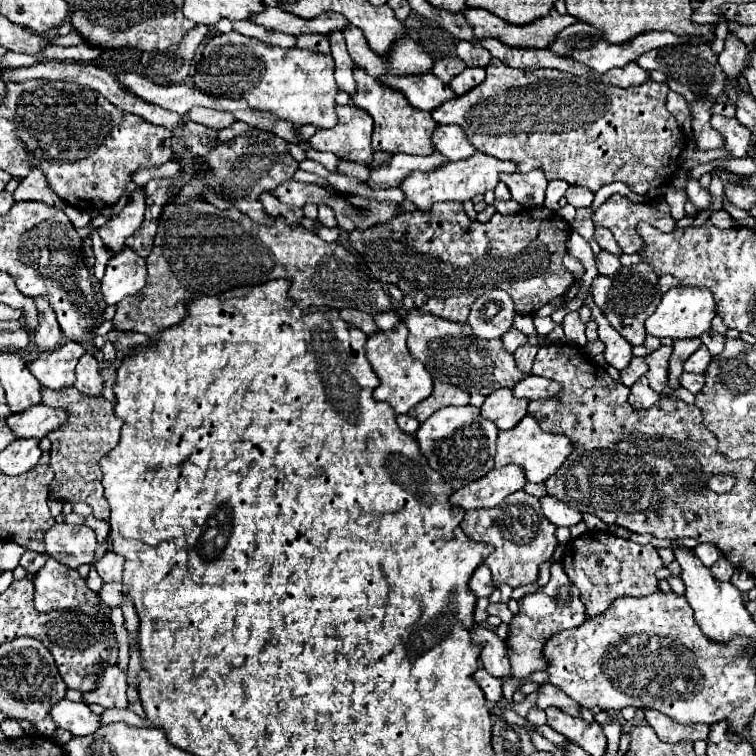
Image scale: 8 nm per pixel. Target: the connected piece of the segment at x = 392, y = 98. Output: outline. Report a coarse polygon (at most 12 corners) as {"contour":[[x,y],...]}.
{"contour":[[354,65],[372,149],[432,155],[436,121]]}

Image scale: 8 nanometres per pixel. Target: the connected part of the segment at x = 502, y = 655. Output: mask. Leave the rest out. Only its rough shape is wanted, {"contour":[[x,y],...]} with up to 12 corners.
{"contour":[[472,627],[474,643],[482,645],[484,669],[508,679],[506,643],[484,627]]}

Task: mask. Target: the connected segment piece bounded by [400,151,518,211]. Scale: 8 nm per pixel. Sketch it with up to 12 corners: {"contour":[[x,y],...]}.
{"contour":[[476,151],[400,189],[420,211],[468,201],[514,173],[514,161]]}

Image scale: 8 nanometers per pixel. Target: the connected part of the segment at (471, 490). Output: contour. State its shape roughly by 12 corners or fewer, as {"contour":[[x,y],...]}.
{"contour":[[518,465],[492,469],[452,495],[456,507],[496,507],[524,487]]}

